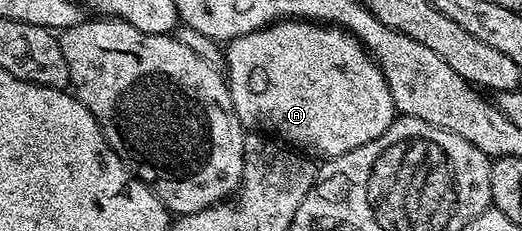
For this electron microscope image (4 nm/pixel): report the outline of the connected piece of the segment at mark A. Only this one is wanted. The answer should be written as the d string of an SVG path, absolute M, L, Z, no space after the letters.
M280 20L267 28L257 28L252 34L244 34L225 45L224 75L230 85L232 106L243 126L250 130L261 130L263 133L273 134L279 141L306 154L319 152L322 158L348 154L348 150L356 150L356 146L364 146L364 142L372 142L372 138L380 138L380 134L384 134L384 130L388 130L388 126L396 119L392 94L388 90L388 82L384 74L378 69L378 63L370 57L362 42L345 28L308 20Z

